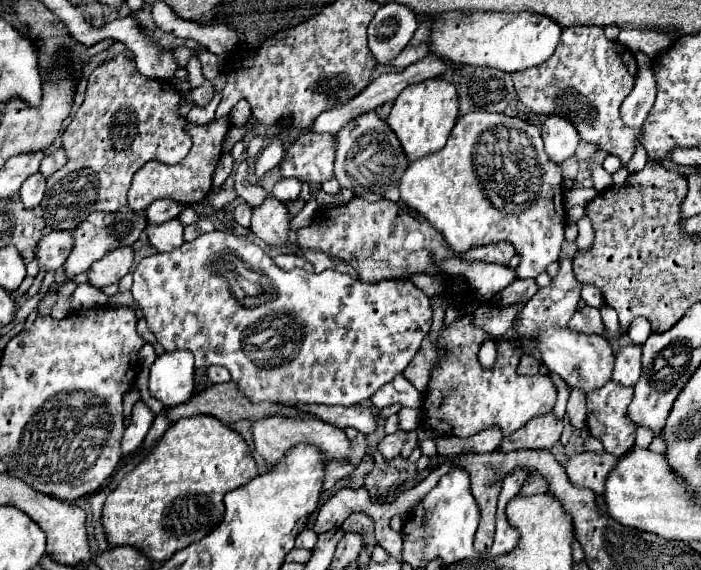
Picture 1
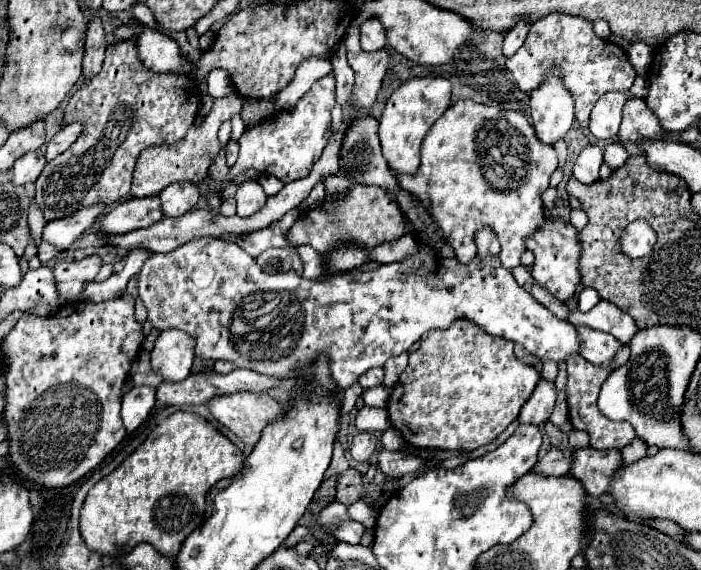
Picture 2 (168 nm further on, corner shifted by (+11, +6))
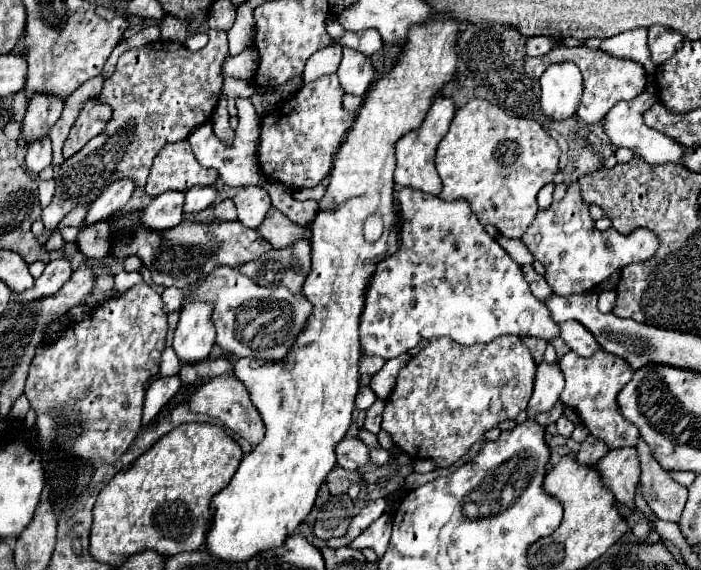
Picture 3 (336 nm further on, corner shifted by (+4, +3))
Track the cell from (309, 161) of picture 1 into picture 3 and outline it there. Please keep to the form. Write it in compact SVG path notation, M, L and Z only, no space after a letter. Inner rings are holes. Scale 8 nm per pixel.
M323 75L321 79L303 85L281 109L263 117L259 135L259 163L267 177L289 187L317 187L329 173L333 155L343 133L351 127L353 115L341 107L343 87L337 75Z

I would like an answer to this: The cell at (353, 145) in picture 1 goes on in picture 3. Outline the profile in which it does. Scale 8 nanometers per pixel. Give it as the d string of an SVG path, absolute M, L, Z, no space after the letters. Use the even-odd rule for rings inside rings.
M343 47L343 59L337 69L337 75L339 75L339 81L345 89L345 93L365 95L369 89L369 83L373 79L371 61L369 61L369 57L363 57L363 53Z

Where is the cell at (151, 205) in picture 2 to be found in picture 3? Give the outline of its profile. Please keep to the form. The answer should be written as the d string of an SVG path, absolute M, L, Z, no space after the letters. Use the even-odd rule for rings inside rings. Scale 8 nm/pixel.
M167 191L143 207L139 211L139 223L153 231L165 231L177 227L183 221L183 193L181 191Z

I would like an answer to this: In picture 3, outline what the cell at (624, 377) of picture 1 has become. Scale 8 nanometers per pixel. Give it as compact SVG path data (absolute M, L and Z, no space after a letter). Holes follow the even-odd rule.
M565 321L561 327L561 339L581 357L593 357L595 351L601 349L597 339L591 335L589 329L579 325L577 321Z

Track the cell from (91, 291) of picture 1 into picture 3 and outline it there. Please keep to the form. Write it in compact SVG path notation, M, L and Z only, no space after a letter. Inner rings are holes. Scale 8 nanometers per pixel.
M133 271L133 273L117 273L117 275L115 275L113 295L119 297L119 295L127 293L133 285L137 285L137 283L141 283L141 281L143 281L143 277L141 277L139 271Z

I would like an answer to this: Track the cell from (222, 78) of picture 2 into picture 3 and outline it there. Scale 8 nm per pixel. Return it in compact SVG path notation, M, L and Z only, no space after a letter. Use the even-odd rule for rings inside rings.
M237 97L235 103L237 103L237 109L239 109L239 127L237 127L237 131L235 131L237 139L235 139L235 145L233 145L233 147L223 145L223 143L215 137L210 122L195 129L191 135L187 137L187 141L191 143L197 161L199 161L203 167L213 167L213 169L217 169L219 175L221 175L221 179L225 181L225 185L229 185L229 187L247 187L247 185L259 185L259 187L263 187L263 185L267 183L267 177L263 175L263 169L259 167L259 161L257 161L259 117L257 117L257 113L255 113L255 107L253 107L251 99L247 99L247 97Z

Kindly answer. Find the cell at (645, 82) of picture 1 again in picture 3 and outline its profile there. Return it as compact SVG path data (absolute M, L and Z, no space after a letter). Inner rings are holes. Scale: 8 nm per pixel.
M661 25L651 27L649 29L649 37L647 37L647 45L649 45L649 53L651 53L651 61L655 65L661 65L663 61L667 61L673 51L683 43L683 37L679 37L679 33L673 33Z

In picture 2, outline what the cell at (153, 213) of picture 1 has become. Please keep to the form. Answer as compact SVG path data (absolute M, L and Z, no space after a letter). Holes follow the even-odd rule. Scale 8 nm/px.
M180 182L176 186L168 186L168 190L160 192L162 212L166 216L182 216L196 206L198 198L200 198L198 184Z

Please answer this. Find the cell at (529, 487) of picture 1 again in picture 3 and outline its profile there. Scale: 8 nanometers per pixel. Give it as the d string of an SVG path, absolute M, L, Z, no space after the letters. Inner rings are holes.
M589 435L581 443L579 453L577 453L575 459L577 459L577 463L583 463L583 465L595 465L595 461L599 461L607 451L609 451L609 447L601 439Z

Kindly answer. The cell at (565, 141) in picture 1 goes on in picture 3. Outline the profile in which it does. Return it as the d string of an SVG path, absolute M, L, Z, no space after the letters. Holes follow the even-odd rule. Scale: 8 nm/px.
M555 63L541 75L541 109L549 119L575 117L583 93L583 79L577 65Z

